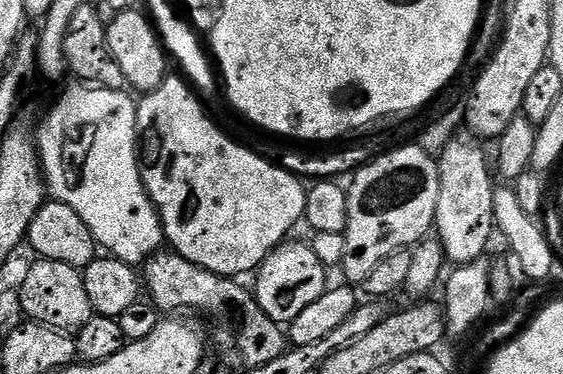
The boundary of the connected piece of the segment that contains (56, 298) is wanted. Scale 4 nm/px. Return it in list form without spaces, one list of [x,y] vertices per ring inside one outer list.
[[[41,258],[33,261],[35,264],[26,272],[20,287],[20,297],[23,313],[33,323],[47,324],[67,334],[77,333],[89,322],[92,309],[88,300],[88,290],[84,290],[84,278],[79,269],[68,266],[64,262],[52,262]]]

